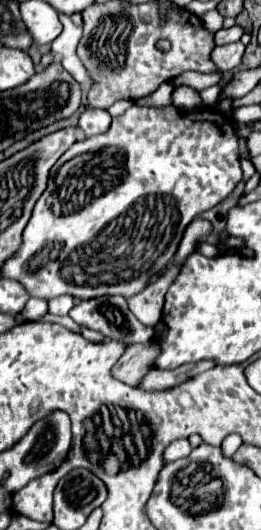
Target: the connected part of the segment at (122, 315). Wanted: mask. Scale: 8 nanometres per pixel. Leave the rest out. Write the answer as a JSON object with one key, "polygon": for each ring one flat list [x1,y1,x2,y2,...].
{"polygon":[[100,296,82,300,70,310,70,318,86,328,100,330,110,340,124,340,126,344,148,342,154,330,136,322,122,296]]}

